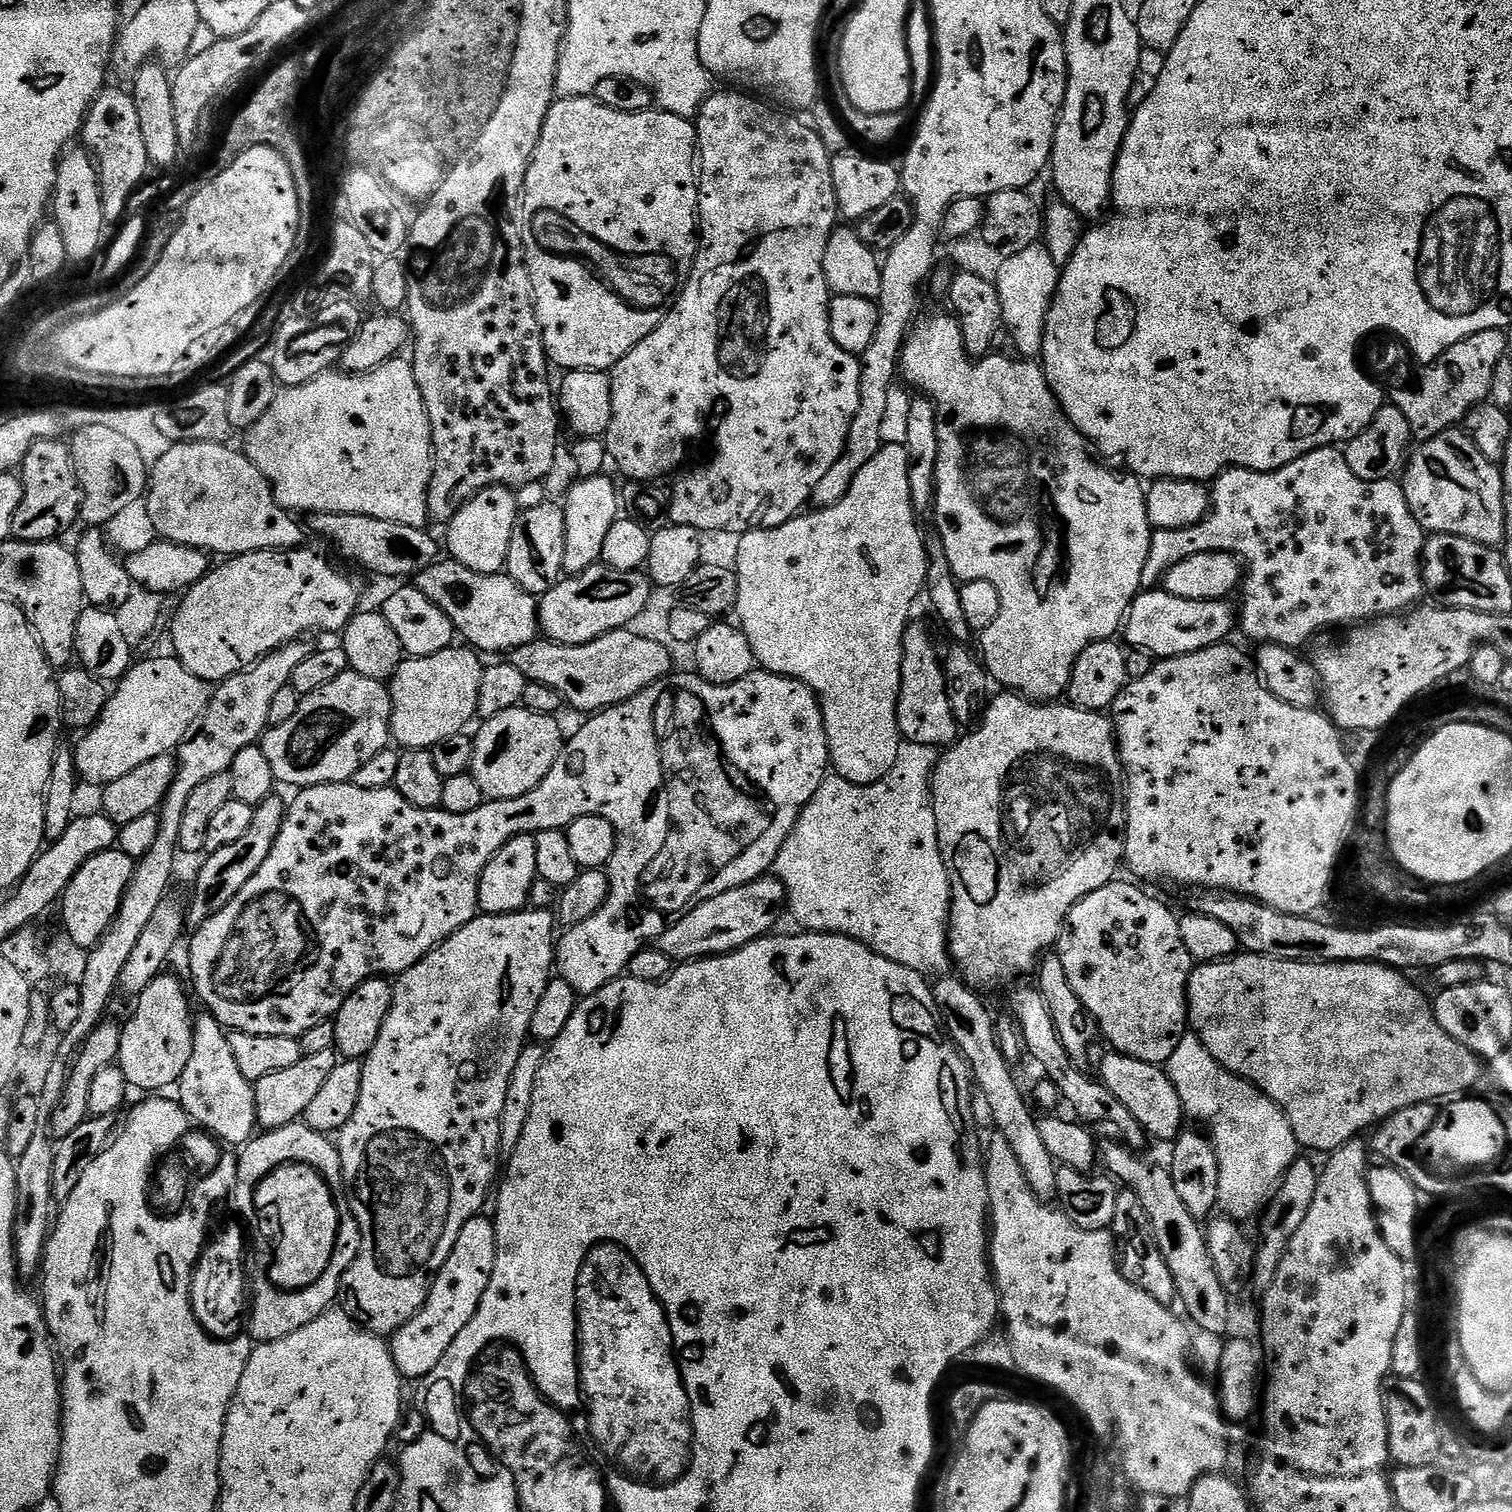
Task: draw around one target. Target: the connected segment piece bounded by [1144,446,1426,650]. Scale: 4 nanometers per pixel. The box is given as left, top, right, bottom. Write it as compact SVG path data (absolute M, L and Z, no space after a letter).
M1329 446L1315 448L1307 452L1302 458L1290 462L1273 472L1255 472L1252 468L1231 467L1215 477L1210 488L1210 508L1208 515L1200 523L1189 528L1178 530L1155 529L1152 534L1150 554L1146 558L1144 567L1144 584L1152 584L1161 579L1168 569L1173 568L1178 561L1186 556L1193 556L1199 552L1230 552L1237 558L1242 558L1246 565L1246 588L1258 595L1264 596L1264 616L1248 616L1244 620L1244 632L1250 639L1260 644L1281 644L1293 650L1303 649L1303 644L1311 636L1319 634L1323 628L1340 628L1355 626L1361 622L1375 620L1377 616L1399 614L1421 603L1420 595L1425 595L1424 576L1420 572L1420 555L1424 552L1426 533L1424 527L1414 518L1410 510L1410 502L1406 502L1403 483L1395 479L1379 480L1378 482L1365 482L1350 470L1343 451L1339 447Z

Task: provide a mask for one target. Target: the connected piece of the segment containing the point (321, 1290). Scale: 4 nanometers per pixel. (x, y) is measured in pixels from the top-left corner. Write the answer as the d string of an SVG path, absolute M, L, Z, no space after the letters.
M344 1202L340 1204L340 1229L338 1230L338 1242L336 1243L336 1253L332 1255L332 1264L326 1266L326 1274L318 1278L310 1286L306 1286L297 1292L284 1292L281 1288L267 1282L261 1282L254 1288L254 1303L250 1308L250 1315L246 1323L248 1331L253 1341L265 1344L278 1338L286 1338L286 1334L294 1334L294 1330L302 1330L306 1322L314 1322L324 1312L337 1303L342 1292L342 1278L346 1270L358 1258L358 1250L362 1246L362 1230L358 1226L358 1218L350 1210L350 1206Z

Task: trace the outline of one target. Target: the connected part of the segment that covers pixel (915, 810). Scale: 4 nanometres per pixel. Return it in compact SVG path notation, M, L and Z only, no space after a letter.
M904 742L900 745L894 766L878 782L855 784L838 775L829 775L824 785L814 794L812 801L804 807L774 865L776 879L783 882L788 891L787 911L792 911L792 916L800 923L801 929L810 932L837 932L839 936L849 936L882 954L882 958L890 958L890 962L898 962L925 978L947 976L953 967L952 953L948 951L948 911L952 908L952 879L948 876L948 864L940 849L938 822L932 805L932 773L936 770L937 759L938 752L933 745Z

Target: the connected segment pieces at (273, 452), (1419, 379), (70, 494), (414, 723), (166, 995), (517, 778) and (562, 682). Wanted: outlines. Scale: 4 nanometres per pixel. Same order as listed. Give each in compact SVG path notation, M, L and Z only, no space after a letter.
M407 359L388 360L380 368L372 372L349 374L343 370L329 370L314 377L304 385L293 388L281 387L277 391L274 402L270 402L270 410L258 418L251 428L247 429L242 451L260 473L268 480L272 493L282 507L293 514L311 514L313 512L329 512L330 514L358 514L366 518L378 518L382 522L398 522L402 526L414 526L427 529L430 524L428 514L428 487L432 477L432 427L428 411L422 398L422 390L418 390L418 382L414 378L414 370Z
M1502 328L1470 334L1470 338L1462 338L1462 342L1450 346L1436 364L1430 364L1428 368L1396 368L1396 372L1388 376L1387 399L1406 414L1406 422L1410 422L1417 441L1429 440L1440 432L1457 427L1474 405L1489 399L1494 366L1498 366L1498 362L1510 352L1508 335Z
M61 439L36 440L34 446L20 463L18 475L22 486L22 500L18 510L14 513L13 537L17 540L44 541L59 537L60 532L77 523L80 514L80 484L77 482L76 472L72 466L71 449Z
M453 646L438 654L405 659L390 681L392 694L391 739L401 749L432 749L442 738L465 731L476 716L478 690L486 664L471 647Z
M156 976L146 990L135 997L136 1009L120 1030L118 1066L126 1074L133 1089L141 1088L144 1094L156 1094L179 1081L186 1062L190 1062L194 1011L188 1005L184 984L176 976Z
M517 706L510 710L502 710L502 714L494 714L483 721L484 724L477 732L474 732L474 758L470 775L482 786L485 797L488 800L505 800L506 798L518 798L522 794L530 794L546 774L554 766L558 754L566 743L565 733L560 733L560 724L557 717L542 712L532 712L529 708Z
M619 628L618 630L614 630L613 632L607 632L606 634L602 634L597 638L597 640L591 640L590 642L586 642L585 644L556 644L550 639L547 638L537 638L526 646L518 646L513 652L510 654L510 662L517 668L519 672L522 673L525 678L527 678L533 684L545 684L550 690L554 690L560 695L561 701L565 705L568 704L572 708L577 708L578 711L584 712L583 714L595 714L597 712L604 711L605 708L613 708L616 704L621 704L622 702L626 702L630 698L634 698L637 696L642 690L646 690L649 688L654 682L658 682L659 680L664 679L665 676L669 675L673 671L672 666L674 667L674 656L670 651L668 653L669 645L667 643L660 643L658 641L650 641L648 638L640 638L636 634L632 633L630 628Z

